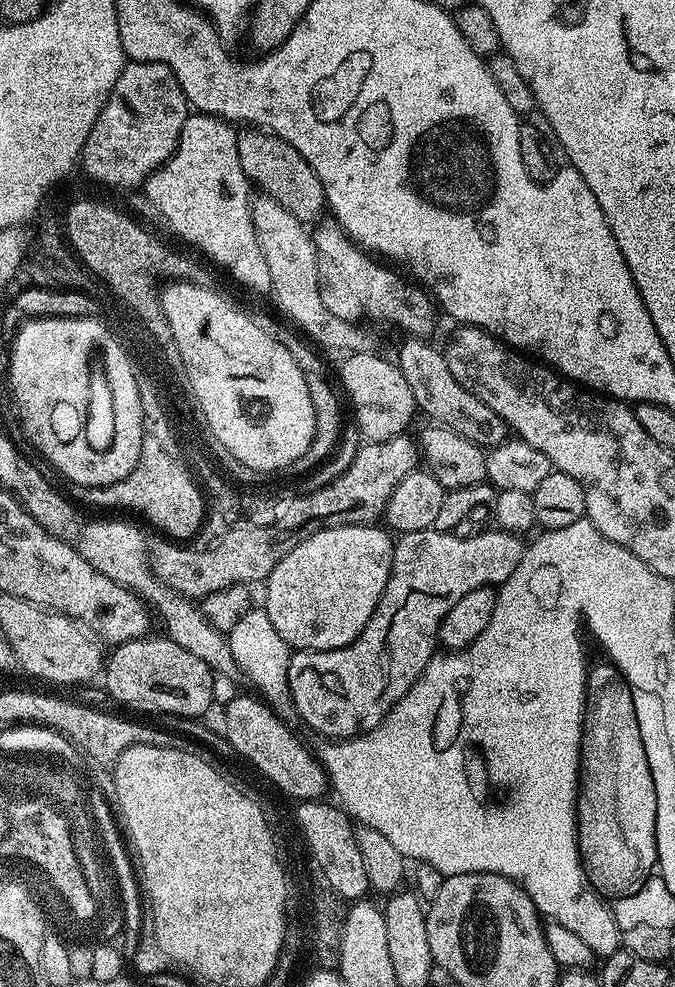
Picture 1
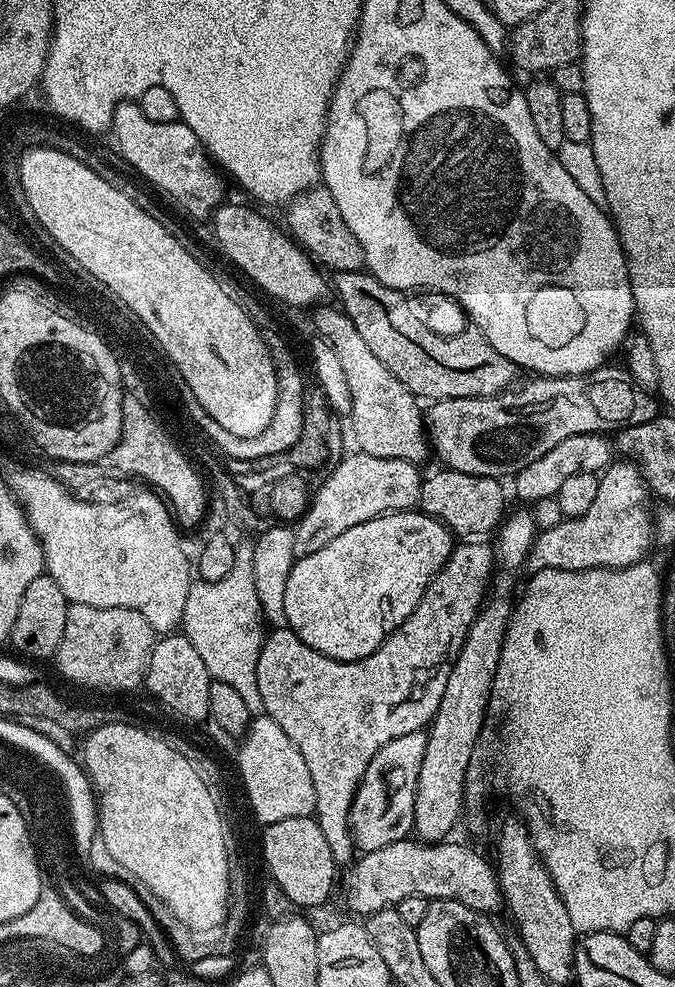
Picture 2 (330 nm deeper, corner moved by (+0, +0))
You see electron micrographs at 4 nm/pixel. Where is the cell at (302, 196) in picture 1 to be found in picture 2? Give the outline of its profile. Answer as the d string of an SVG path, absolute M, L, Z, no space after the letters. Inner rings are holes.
M323 186L308 188L292 199L286 211L288 211L287 231L317 265L325 269L332 268L333 273L358 272L365 267L362 244L358 242L358 238L354 238L354 234L350 234L346 222L342 222L342 214L338 211L338 205L334 203L334 194L330 194L328 188Z

